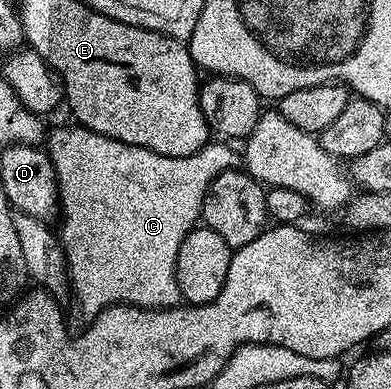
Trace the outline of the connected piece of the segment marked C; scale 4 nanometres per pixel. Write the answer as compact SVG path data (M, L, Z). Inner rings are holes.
M70 124L71 126L59 126L55 131L48 133L45 138L45 149L47 151L47 156L50 158L51 163L53 164L53 168L55 169L55 176L57 178L57 184L59 185L59 204L61 207L61 223L63 222L63 230L61 229L61 241L63 243L63 250L67 254L67 272L69 275L69 286L73 291L73 294L76 294L79 297L79 302L83 305L83 310L87 313L87 316L94 316L96 314L102 313L103 310L106 310L108 307L112 305L112 303L116 302L119 304L135 304L140 301L139 293L142 290L171 290L171 292L178 291L179 285L177 284L177 272L175 269L177 268L177 252L181 248L181 240L185 240L185 236L190 230L195 229L197 223L200 221L201 215L203 213L203 201L205 200L205 192L209 188L209 184L215 179L219 173L223 170L238 170L241 166L241 154L237 149L234 150L234 145L228 144L223 140L211 140L208 141L207 145L202 146L201 149L195 154L190 154L189 156L177 156L174 158L173 156L161 156L157 152L153 152L149 148L141 148L140 146L130 146L129 144L125 144L124 142L118 142L117 140L113 140L112 138L106 138L105 136L101 136L97 132L93 132L92 130L87 130L83 126L78 124Z

